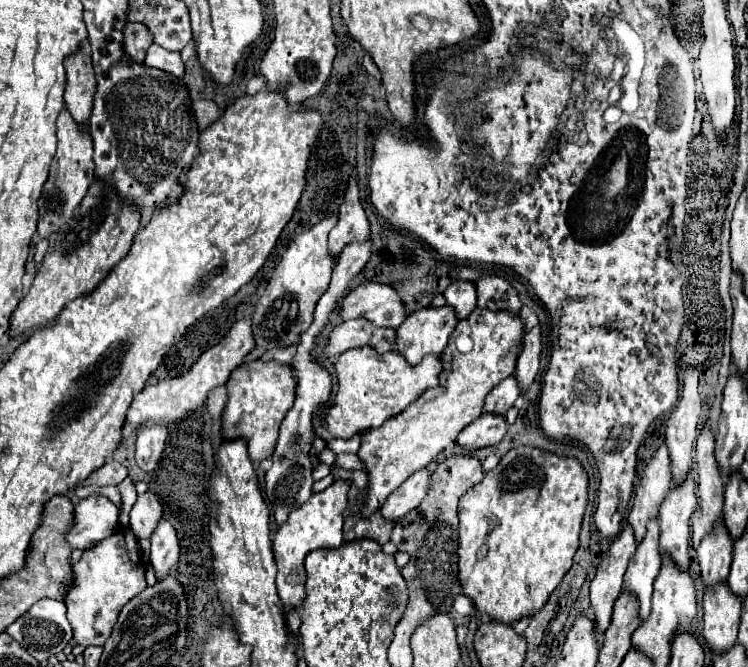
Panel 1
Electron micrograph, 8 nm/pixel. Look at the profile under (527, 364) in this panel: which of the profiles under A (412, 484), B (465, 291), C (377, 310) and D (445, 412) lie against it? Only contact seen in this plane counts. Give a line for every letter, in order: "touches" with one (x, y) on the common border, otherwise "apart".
A: apart
B: apart
C: apart
D: touches (519, 352)

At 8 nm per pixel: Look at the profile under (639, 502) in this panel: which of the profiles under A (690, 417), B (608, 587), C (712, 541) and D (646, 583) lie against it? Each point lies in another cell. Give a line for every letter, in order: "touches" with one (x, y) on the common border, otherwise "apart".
A: touches (670, 463)
B: touches (633, 532)
C: apart
D: touches (646, 530)

